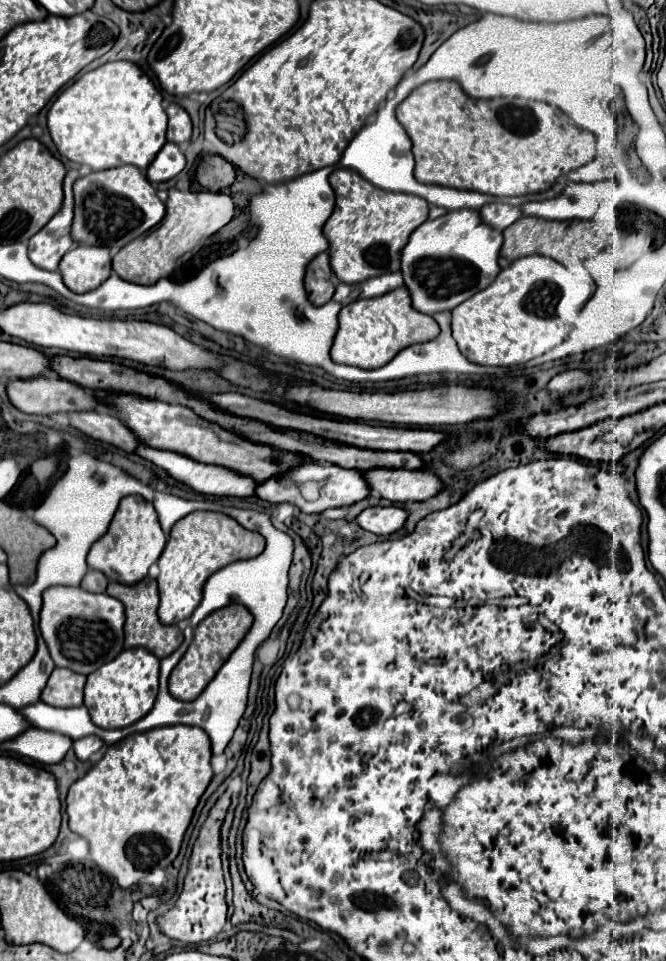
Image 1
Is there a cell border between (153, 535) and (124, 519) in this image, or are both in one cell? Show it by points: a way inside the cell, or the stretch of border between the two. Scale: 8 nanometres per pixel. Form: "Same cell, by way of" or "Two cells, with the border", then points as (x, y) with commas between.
Same cell, by way of (136, 528)

